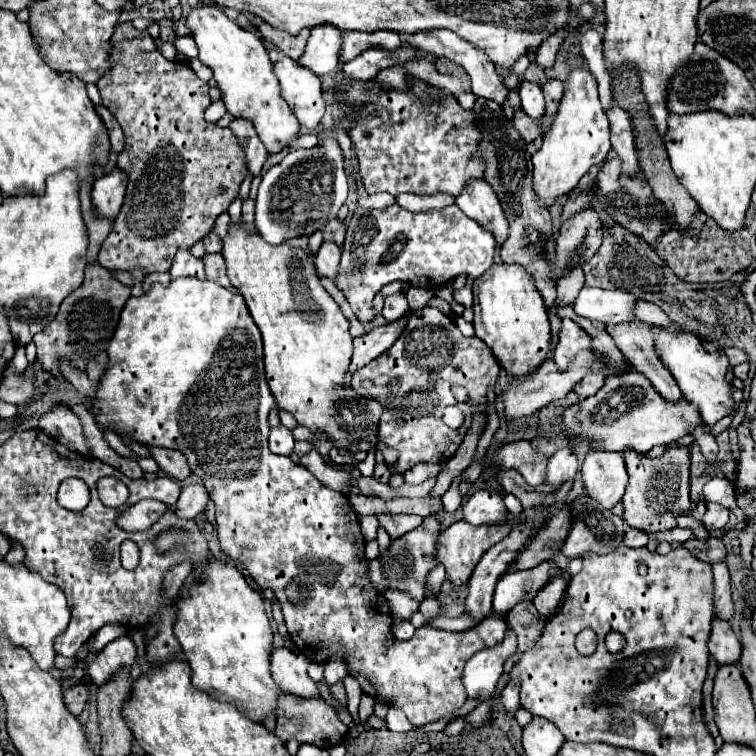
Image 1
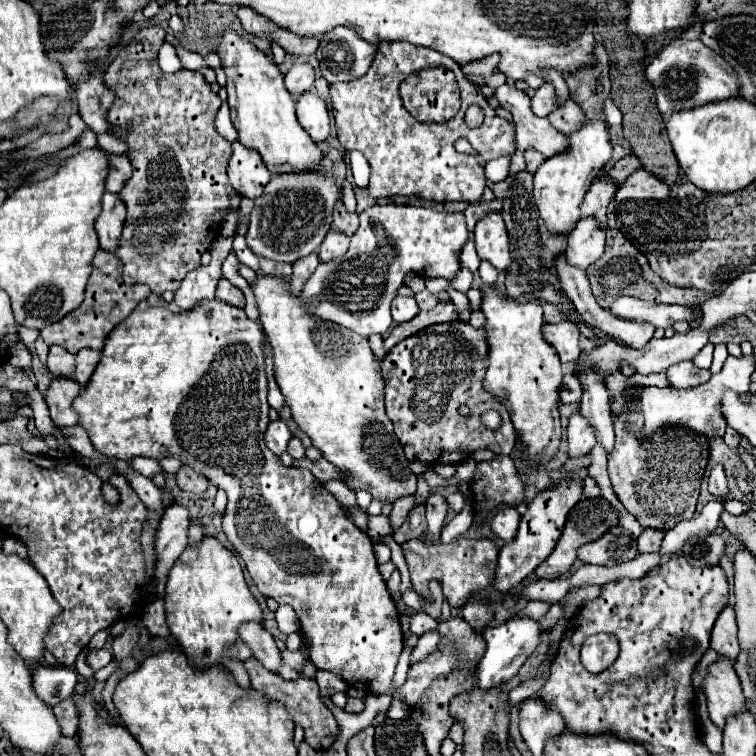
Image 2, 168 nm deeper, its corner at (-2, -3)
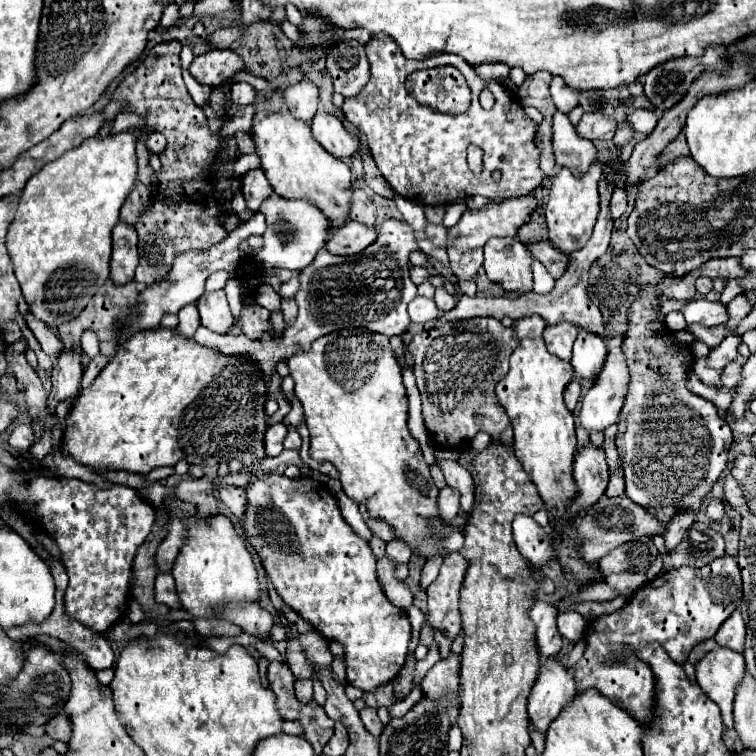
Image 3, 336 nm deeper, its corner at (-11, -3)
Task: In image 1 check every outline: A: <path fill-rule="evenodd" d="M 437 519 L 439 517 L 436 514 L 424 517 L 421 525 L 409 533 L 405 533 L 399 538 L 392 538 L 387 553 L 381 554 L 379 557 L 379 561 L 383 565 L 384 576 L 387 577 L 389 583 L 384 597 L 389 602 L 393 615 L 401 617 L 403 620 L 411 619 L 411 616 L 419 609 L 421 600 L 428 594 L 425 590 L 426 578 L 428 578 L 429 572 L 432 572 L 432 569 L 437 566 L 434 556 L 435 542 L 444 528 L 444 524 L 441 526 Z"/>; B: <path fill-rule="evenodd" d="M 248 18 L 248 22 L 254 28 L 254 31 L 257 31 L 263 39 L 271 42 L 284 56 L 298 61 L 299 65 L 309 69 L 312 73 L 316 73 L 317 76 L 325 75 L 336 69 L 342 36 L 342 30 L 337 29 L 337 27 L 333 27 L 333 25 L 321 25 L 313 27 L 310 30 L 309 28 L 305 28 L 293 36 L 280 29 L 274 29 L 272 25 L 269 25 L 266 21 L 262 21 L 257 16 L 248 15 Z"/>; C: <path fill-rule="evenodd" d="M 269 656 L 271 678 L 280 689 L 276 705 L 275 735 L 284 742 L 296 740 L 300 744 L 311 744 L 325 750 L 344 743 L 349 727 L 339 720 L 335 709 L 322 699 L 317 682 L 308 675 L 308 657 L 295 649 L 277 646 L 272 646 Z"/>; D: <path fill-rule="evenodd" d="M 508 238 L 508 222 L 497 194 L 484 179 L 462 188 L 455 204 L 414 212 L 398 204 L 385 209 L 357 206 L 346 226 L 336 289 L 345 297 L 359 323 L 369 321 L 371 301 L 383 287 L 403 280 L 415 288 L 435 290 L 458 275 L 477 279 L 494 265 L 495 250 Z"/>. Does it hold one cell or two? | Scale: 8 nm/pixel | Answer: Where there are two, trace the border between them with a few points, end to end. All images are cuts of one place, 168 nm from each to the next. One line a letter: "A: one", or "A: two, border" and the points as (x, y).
A: two, border (389, 588), (404, 590), (420, 601)
B: two, border (310, 30), (305, 45), (298, 60)
C: two, border (280, 690), (310, 698), (321, 697)
D: two, border (455, 204), (486, 229), (498, 246)

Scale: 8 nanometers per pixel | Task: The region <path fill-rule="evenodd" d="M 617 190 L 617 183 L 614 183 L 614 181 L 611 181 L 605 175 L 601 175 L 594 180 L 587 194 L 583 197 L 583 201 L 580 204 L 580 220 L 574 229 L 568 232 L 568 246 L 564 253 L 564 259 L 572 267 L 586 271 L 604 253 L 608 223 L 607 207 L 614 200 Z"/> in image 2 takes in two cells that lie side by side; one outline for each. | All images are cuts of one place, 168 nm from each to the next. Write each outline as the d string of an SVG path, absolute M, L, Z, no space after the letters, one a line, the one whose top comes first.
M605 175L594 180L580 204L580 219L592 217L599 227L607 229L607 207L614 200L617 190L618 184Z
M580 219L574 229L568 232L568 246L564 259L572 267L586 271L601 258L606 245L606 229L599 227L595 219Z

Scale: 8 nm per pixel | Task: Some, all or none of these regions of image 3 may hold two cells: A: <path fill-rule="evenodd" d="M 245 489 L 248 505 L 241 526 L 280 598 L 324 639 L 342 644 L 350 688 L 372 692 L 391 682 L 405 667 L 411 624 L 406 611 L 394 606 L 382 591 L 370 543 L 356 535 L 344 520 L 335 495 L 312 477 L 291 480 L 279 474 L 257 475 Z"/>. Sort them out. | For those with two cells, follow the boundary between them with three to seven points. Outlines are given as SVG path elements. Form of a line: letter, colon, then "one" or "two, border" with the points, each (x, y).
A: one

